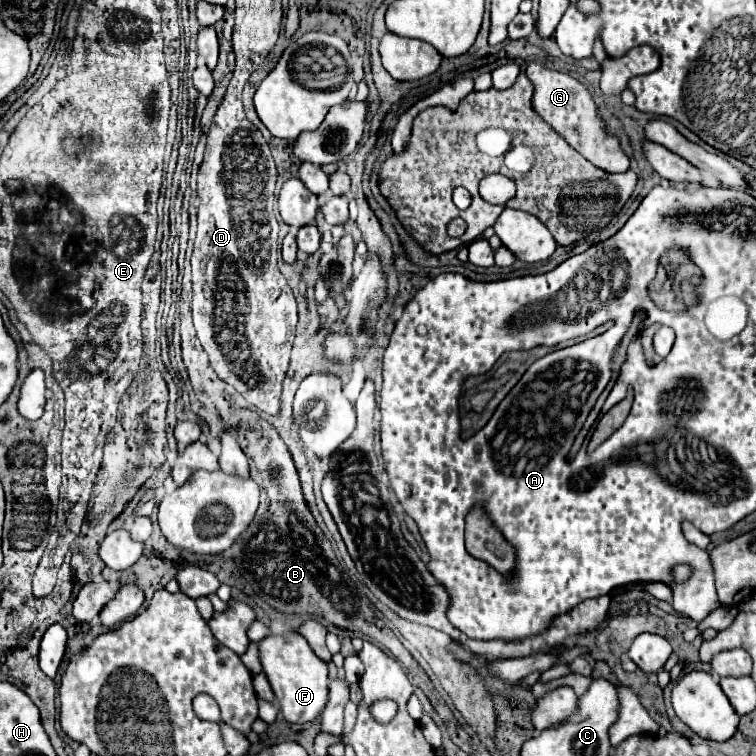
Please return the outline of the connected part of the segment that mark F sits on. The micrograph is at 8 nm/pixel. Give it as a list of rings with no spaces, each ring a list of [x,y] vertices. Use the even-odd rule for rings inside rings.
[[[300,633],[268,635],[258,643],[264,673],[280,701],[282,715],[288,723],[314,721],[328,703],[328,663],[318,659]]]

